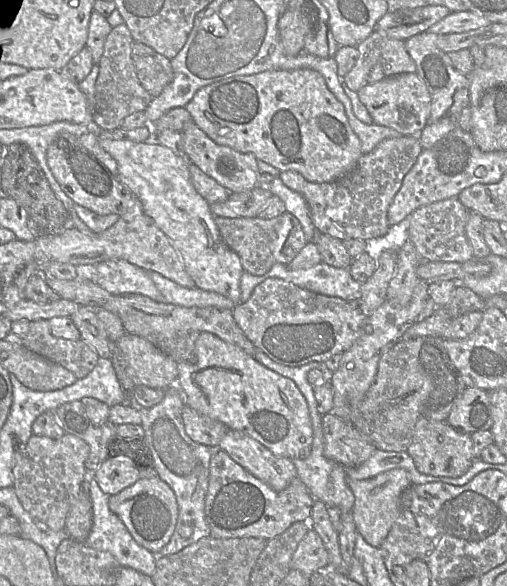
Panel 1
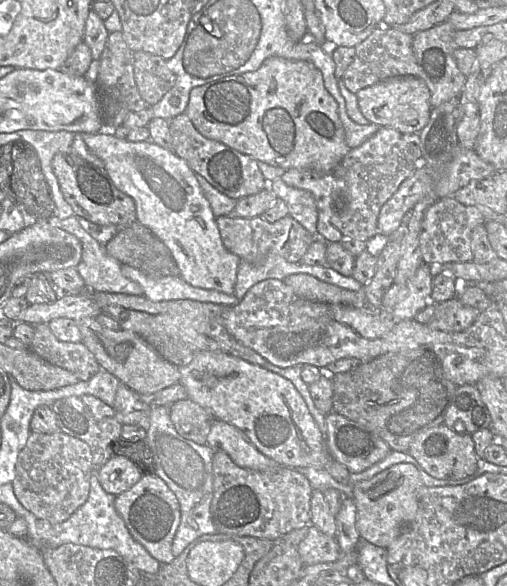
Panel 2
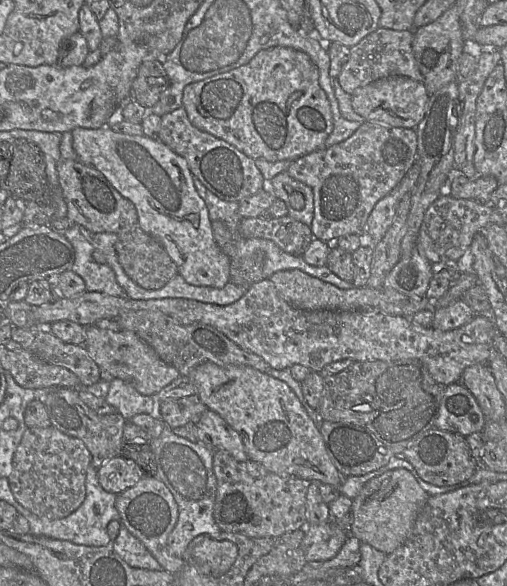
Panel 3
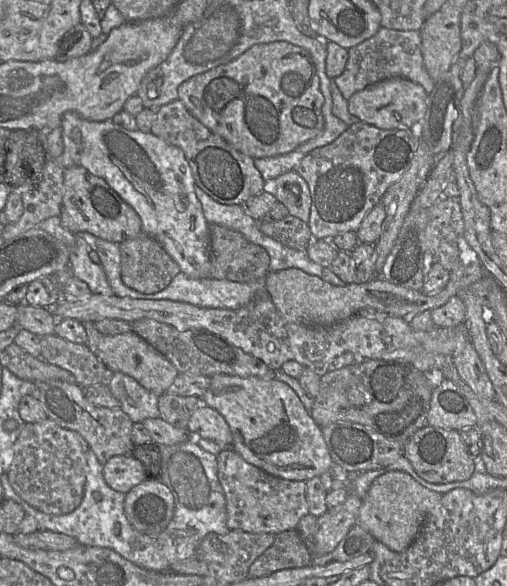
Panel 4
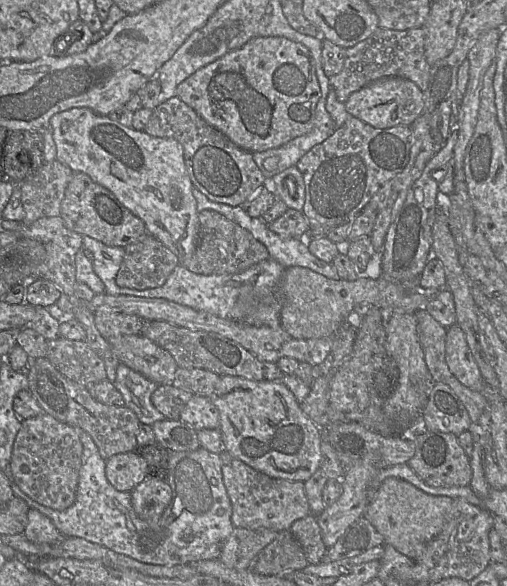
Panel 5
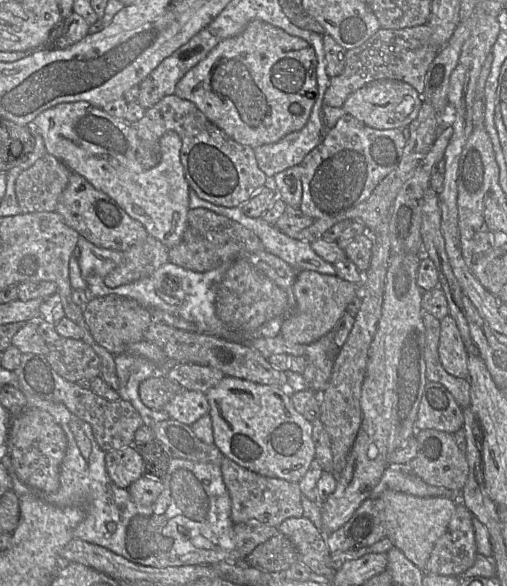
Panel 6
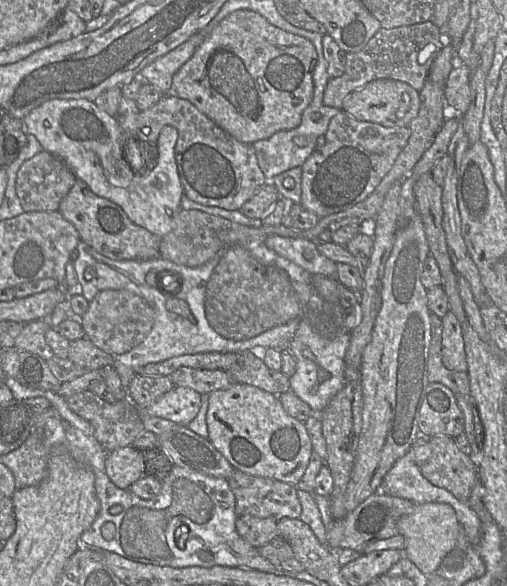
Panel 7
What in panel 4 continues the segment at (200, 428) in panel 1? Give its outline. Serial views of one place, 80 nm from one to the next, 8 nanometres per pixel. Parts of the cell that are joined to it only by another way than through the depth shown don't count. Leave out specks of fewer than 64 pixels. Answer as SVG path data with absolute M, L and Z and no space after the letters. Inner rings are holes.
M162 393L158 399L160 417L171 425L187 430L188 422L194 411L203 404L196 396L178 396Z

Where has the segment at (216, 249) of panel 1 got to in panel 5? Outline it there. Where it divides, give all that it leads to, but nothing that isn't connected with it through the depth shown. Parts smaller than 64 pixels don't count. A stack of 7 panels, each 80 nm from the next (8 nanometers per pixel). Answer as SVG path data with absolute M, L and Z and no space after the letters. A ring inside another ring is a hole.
M71 108L55 114L49 129L56 146L56 160L73 172L87 174L94 182L111 191L135 216L140 218L148 234L169 248L179 259L190 257L196 250L199 233L197 201L192 191L194 185L189 177L183 146L173 138L154 137L145 131L126 127L99 115L89 108Z

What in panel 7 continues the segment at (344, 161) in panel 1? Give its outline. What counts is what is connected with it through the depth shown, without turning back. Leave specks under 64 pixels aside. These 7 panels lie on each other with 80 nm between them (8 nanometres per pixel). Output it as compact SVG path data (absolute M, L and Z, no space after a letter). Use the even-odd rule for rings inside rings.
M240 9L220 21L173 76L170 95L190 101L226 133L253 144L282 130L298 127L314 93L313 70L317 63L313 43L271 24L258 12Z

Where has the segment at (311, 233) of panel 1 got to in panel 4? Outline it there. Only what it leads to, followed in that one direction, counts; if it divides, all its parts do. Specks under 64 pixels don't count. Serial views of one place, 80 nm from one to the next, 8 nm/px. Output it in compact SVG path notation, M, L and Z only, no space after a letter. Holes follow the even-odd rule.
M287 171L276 177L271 187L277 201L283 203L289 214L308 223L311 195L307 182L296 171Z

